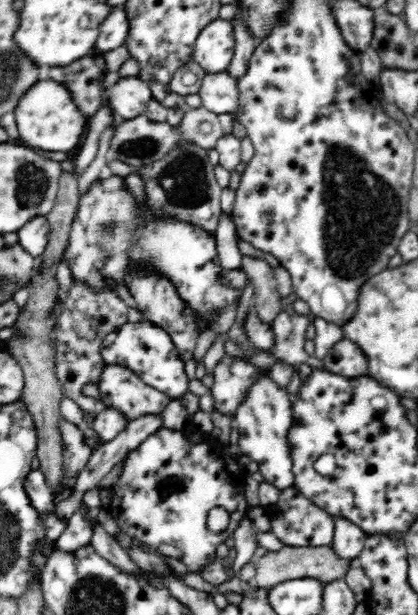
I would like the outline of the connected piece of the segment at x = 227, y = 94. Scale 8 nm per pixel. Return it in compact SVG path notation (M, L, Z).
M227 71L205 74L198 94L202 106L217 115L235 112L238 108L237 82Z

